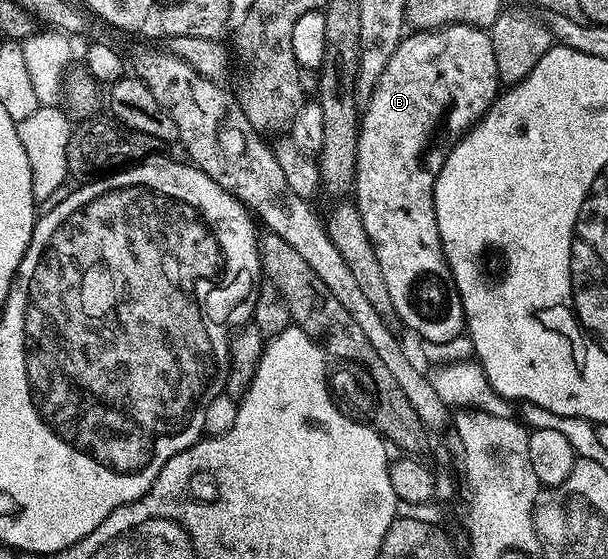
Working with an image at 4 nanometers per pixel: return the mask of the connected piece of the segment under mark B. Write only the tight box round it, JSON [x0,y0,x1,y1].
[354,23,502,343]

